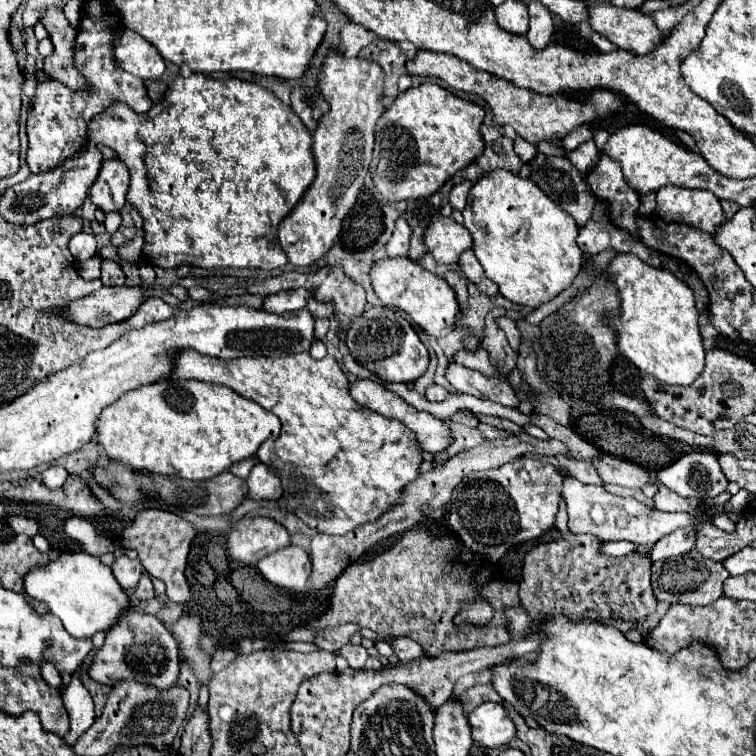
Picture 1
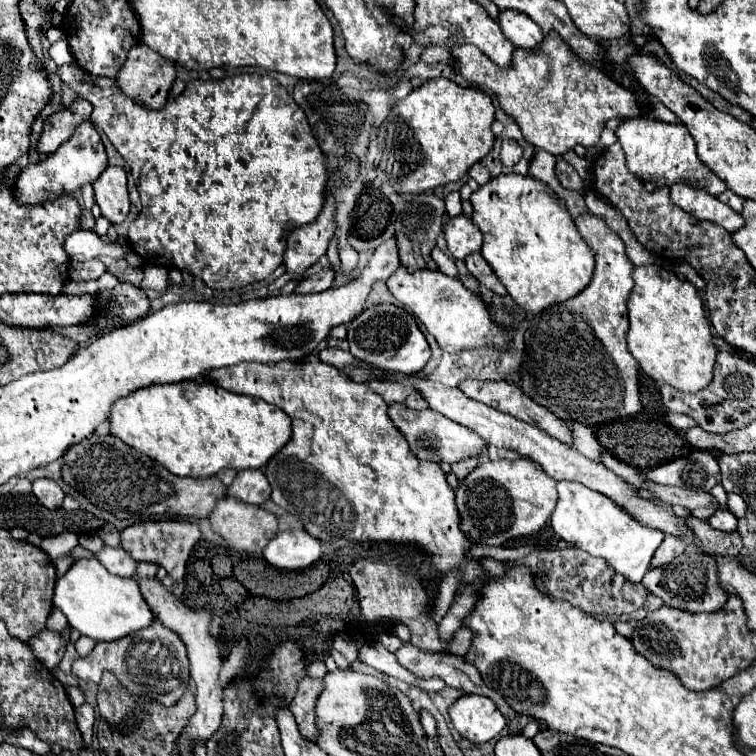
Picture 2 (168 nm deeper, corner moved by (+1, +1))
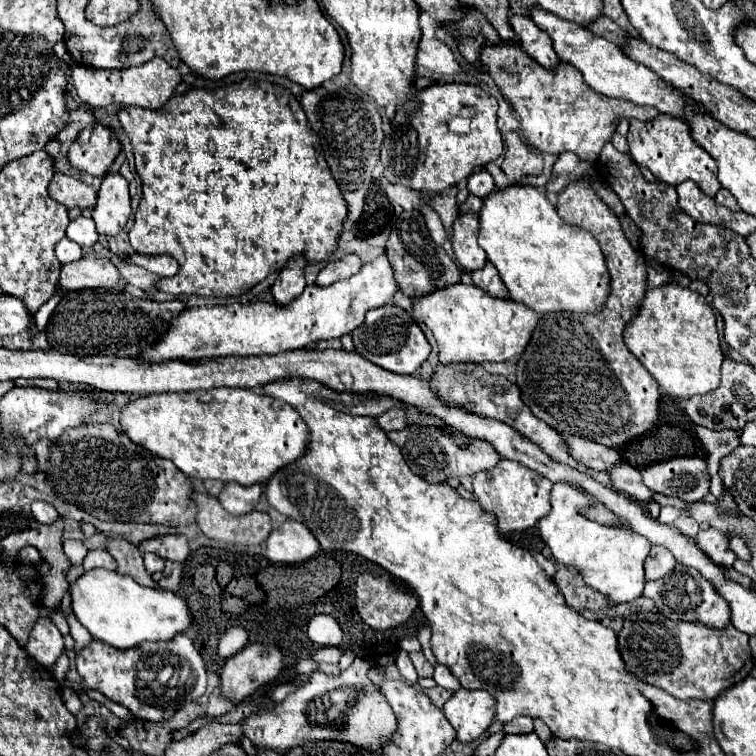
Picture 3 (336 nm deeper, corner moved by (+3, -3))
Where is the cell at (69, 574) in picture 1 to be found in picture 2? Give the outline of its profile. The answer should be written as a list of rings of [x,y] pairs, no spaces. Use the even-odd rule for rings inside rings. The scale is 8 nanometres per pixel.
[[[96,557],[78,559],[70,571],[56,581],[54,605],[64,611],[68,623],[82,635],[94,641],[116,641],[132,635],[156,619],[144,601],[138,583],[132,577],[118,577],[108,573]]]

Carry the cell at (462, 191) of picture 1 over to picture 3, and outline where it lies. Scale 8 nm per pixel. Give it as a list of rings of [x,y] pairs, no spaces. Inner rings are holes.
[[[480,169],[476,173],[472,173],[468,177],[468,191],[470,195],[476,195],[476,197],[486,197],[494,191],[494,179],[488,171]]]

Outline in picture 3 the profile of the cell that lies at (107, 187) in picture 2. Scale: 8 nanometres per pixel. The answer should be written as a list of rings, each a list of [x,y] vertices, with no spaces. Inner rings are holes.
[[[106,173],[98,189],[98,201],[92,213],[100,235],[118,235],[130,217],[128,181],[120,173]]]

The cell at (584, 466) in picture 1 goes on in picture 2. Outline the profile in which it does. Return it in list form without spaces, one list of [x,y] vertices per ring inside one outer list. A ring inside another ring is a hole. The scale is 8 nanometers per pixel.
[[[690,517],[688,525],[692,527],[694,535],[700,539],[700,549],[706,553],[722,555],[722,557],[740,557],[742,549],[742,539],[738,533],[722,533],[708,523]]]

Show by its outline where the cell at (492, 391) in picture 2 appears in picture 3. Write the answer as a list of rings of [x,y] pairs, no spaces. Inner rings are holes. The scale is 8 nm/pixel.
[[[572,435],[564,437],[564,441],[568,447],[568,453],[592,471],[606,471],[608,467],[622,461],[620,455],[606,445],[600,445],[600,443],[582,439],[582,437],[572,437]]]

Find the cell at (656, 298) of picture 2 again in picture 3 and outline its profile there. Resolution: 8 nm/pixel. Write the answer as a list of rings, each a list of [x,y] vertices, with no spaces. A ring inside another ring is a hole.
[[[674,283],[648,289],[636,315],[624,329],[624,343],[658,381],[662,391],[672,397],[688,399],[692,395],[710,393],[720,385],[724,353],[720,349],[714,313],[706,297],[698,291]]]

